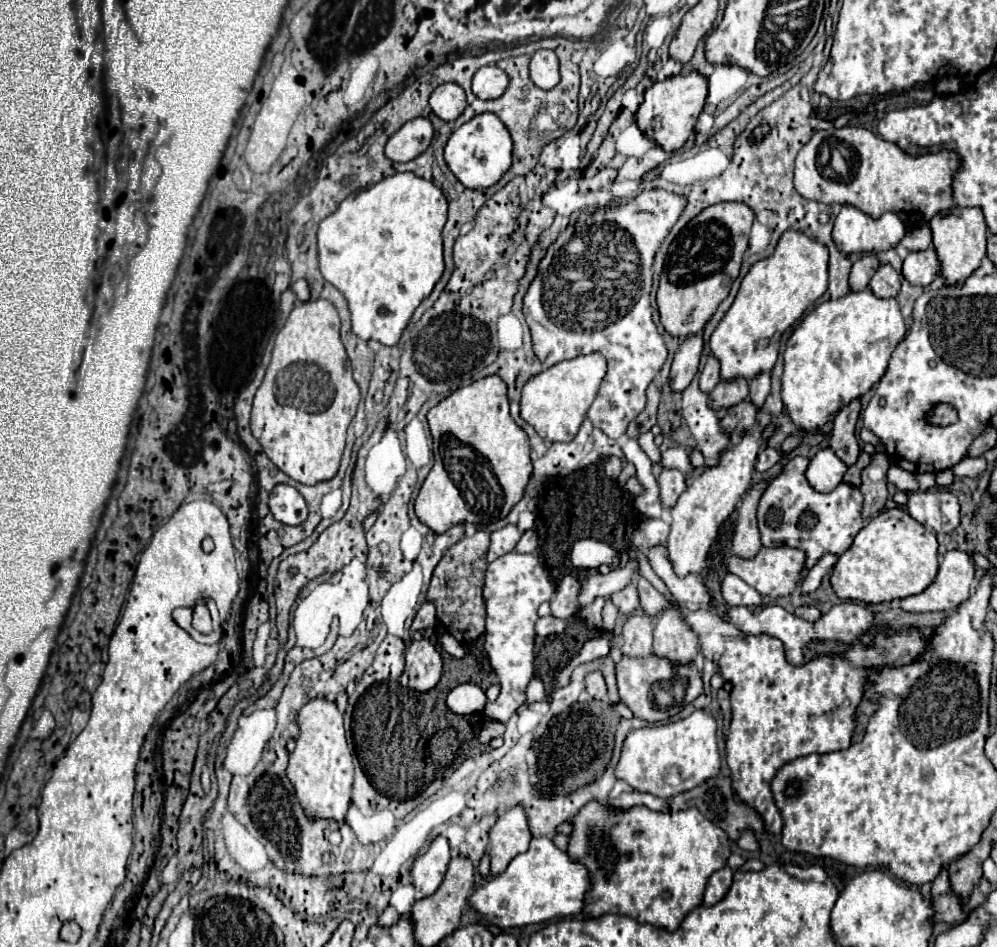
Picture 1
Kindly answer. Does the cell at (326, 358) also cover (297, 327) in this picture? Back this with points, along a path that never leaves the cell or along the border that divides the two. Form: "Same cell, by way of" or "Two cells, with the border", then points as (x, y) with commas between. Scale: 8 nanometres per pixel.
Same cell, by way of (311, 342)

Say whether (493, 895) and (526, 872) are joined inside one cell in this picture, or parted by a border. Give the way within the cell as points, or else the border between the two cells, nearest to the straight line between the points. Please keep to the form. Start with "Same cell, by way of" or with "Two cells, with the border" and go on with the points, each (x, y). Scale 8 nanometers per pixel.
Same cell, by way of (511, 897)

